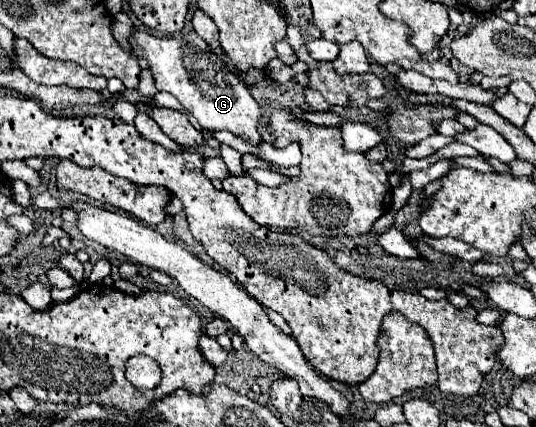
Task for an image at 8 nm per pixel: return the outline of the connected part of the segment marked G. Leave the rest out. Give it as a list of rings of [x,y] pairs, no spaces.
[[[133,32],[131,46],[135,50],[135,56],[141,56],[149,62],[155,88],[173,94],[203,128],[227,130],[243,138],[251,146],[259,146],[263,142],[257,132],[257,126],[263,118],[261,104],[251,96],[249,88],[231,70],[227,70],[225,66],[217,66],[217,62],[221,60],[211,54],[209,46],[201,42],[195,32],[175,34],[171,38],[155,38],[147,32]]]

